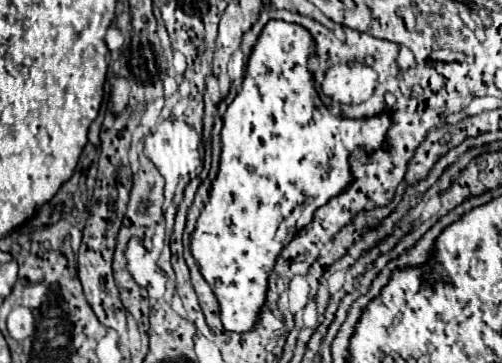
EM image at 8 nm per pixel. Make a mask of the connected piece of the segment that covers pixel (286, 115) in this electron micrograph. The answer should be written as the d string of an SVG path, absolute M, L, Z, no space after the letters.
M269 20L265 24L265 28L261 30L257 44L251 50L247 68L245 68L245 78L241 84L241 90L237 92L237 96L233 98L233 102L227 106L225 116L223 116L223 130L221 130L221 158L219 158L219 172L217 178L211 184L209 190L209 200L205 202L201 216L197 220L197 226L191 234L191 254L199 264L199 270L203 274L203 278L207 280L207 284L211 286L217 302L219 302L219 310L221 310L221 322L225 326L225 330L229 332L249 332L255 328L261 308L267 302L267 286L269 286L269 272L275 266L275 260L279 258L281 250L295 238L297 232L305 230L305 226L313 220L313 214L317 208L321 208L323 204L327 204L331 198L343 194L343 190L347 188L347 184L351 182L351 168L349 168L349 156L355 150L363 150L365 154L373 154L377 150L389 150L387 144L387 130L391 128L391 112L381 112L377 116L369 116L369 118L359 118L359 120L351 120L351 118L343 118L343 116L335 116L331 114L331 110L321 102L315 84L313 84L313 72L309 70L307 62L309 58L315 56L315 40L309 34L309 30L305 30L299 24L289 24L283 20Z

